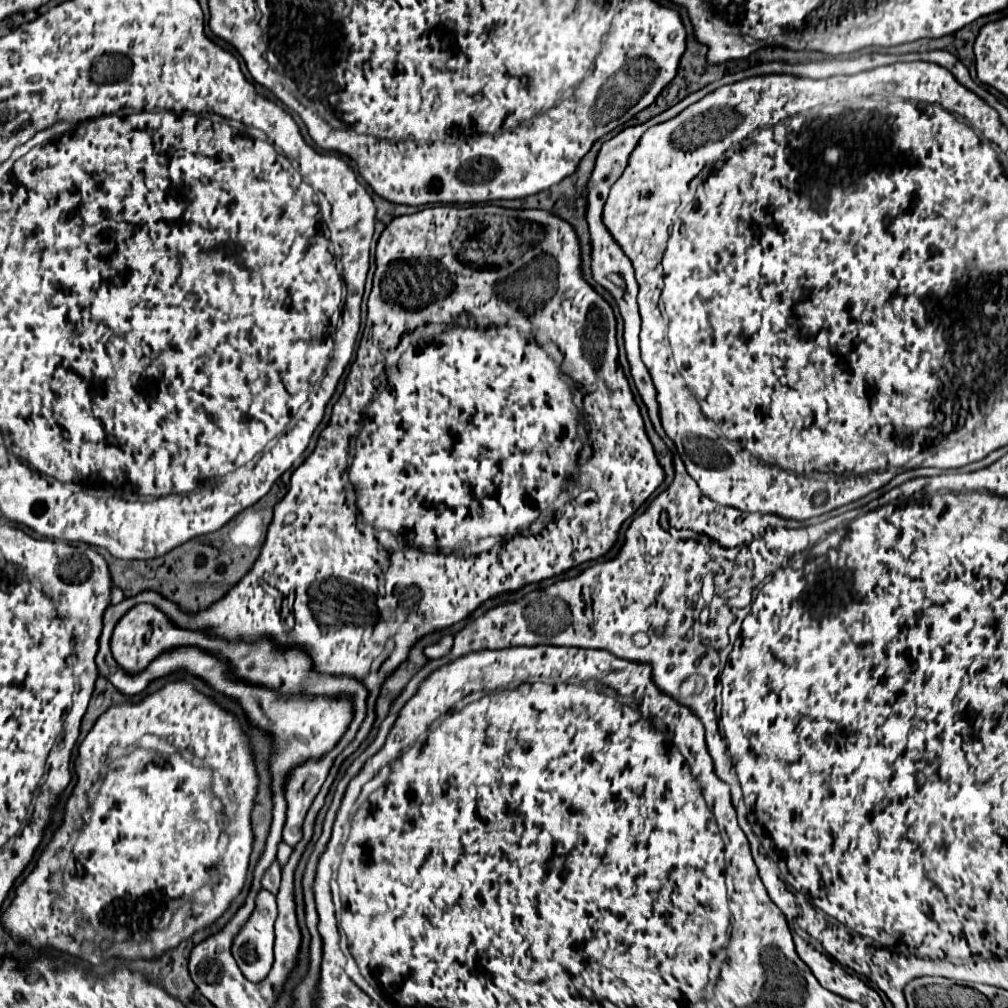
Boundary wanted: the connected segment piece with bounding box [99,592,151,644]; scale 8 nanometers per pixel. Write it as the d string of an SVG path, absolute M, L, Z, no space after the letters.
M141 592L141 594L133 596L133 598L123 600L123 602L117 604L117 606L109 606L109 608L105 610L105 616L103 616L103 634L101 634L99 644L109 644L111 634L113 634L113 628L115 628L115 624L121 620L121 616L125 616L129 608L133 608L133 606L137 606L137 604L141 604L141 602L151 602L151 592Z

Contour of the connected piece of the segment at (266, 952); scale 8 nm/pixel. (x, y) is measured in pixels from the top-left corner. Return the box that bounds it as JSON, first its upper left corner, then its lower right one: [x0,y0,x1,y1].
[231,890,277,982]

